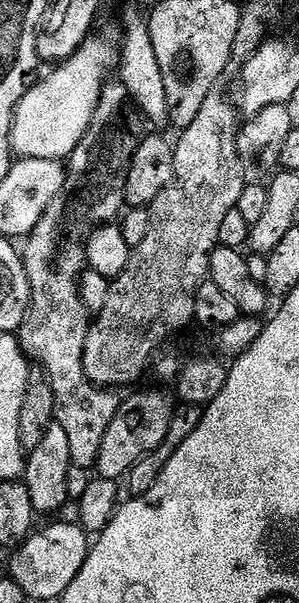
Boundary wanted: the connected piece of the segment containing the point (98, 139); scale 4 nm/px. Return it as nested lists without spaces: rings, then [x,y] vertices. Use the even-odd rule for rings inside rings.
[[[119,81],[105,83],[104,92],[98,101],[98,109],[94,109],[94,117],[90,121],[90,129],[86,129],[82,141],[78,141],[74,153],[67,160],[64,184],[58,197],[50,201],[46,213],[42,213],[38,225],[26,237],[23,244],[25,247],[22,247],[32,303],[18,332],[20,347],[29,360],[36,362],[37,359],[44,366],[42,371],[45,376],[57,375],[57,379],[51,380],[56,398],[55,422],[66,429],[72,466],[76,469],[95,468],[98,453],[102,449],[102,437],[106,437],[106,429],[110,429],[110,421],[114,421],[122,402],[121,396],[116,396],[119,394],[115,390],[98,387],[84,378],[84,350],[90,326],[90,313],[80,296],[80,281],[88,267],[87,244],[96,228],[104,224],[115,224],[125,210],[126,181],[134,153],[140,140],[145,138],[144,127],[146,128],[145,120],[137,111],[135,103],[129,99],[124,84]]]

